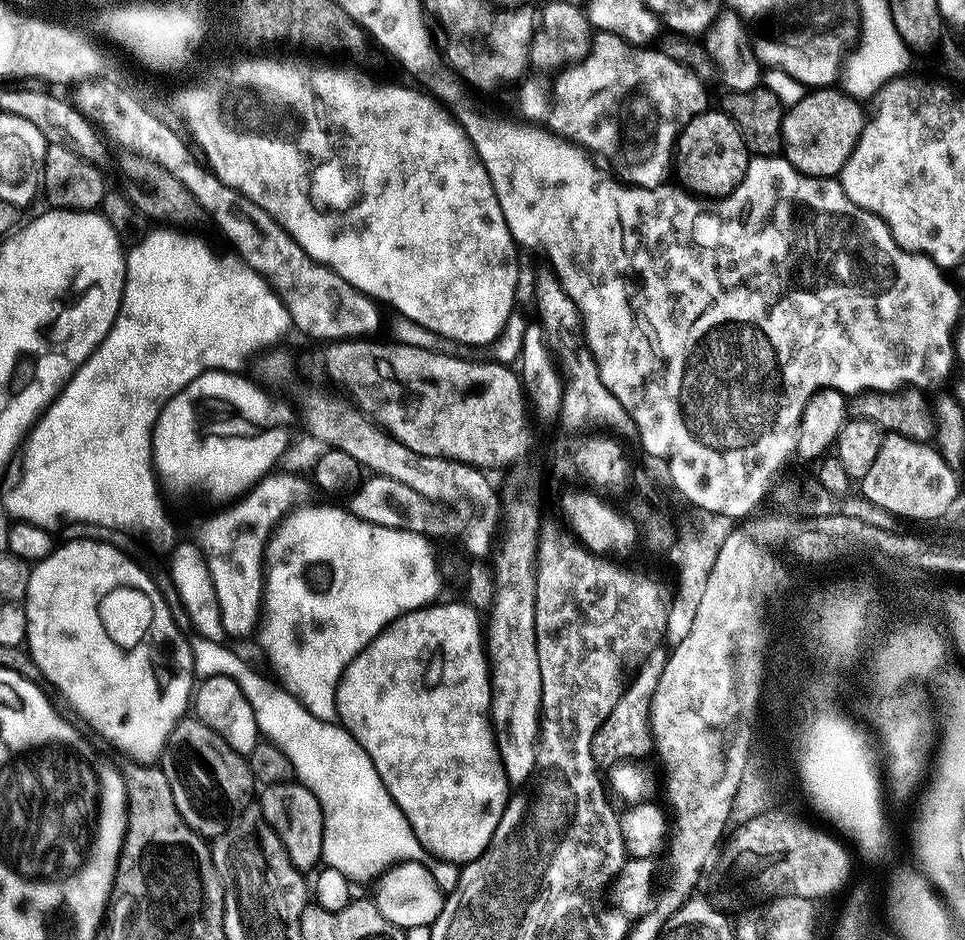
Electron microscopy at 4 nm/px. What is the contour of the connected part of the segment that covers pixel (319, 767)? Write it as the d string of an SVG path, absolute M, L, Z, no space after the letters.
M196 634L191 637L192 645L192 661L194 662L194 673L211 674L214 676L229 676L234 682L238 682L238 686L242 690L242 694L246 694L246 702L250 702L250 710L254 710L254 718L258 722L258 730L261 737L265 741L271 742L274 746L278 746L278 750L282 750L282 754L286 754L286 758L290 758L290 762L296 771L295 779L299 783L305 784L310 790L310 794L314 794L314 798L318 798L318 806L322 806L322 818L324 819L324 829L322 830L322 860L325 865L334 870L342 870L348 880L354 884L359 882L373 882L397 864L403 864L406 861L414 861L424 864L434 874L434 878L445 890L455 888L458 878L460 877L460 868L455 864L446 864L443 860L438 860L434 856L428 855L426 849L420 845L417 836L414 834L413 828L410 826L409 820L402 814L400 807L394 802L394 798L390 798L390 794L386 790L386 786L382 782L382 778L378 778L378 770L374 766L374 762L370 762L370 754L366 754L366 750L362 750L362 746L345 730L339 723L331 720L323 720L322 718L314 718L314 714L310 714L310 710L306 710L306 706L302 706L294 696L291 696L284 687L282 687L275 679L263 676L260 672L255 672L242 657L236 652L231 652L220 640L206 640L203 636Z

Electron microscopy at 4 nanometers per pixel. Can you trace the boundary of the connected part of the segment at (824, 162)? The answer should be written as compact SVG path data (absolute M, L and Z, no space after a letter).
M836 86L809 91L785 111L782 122L782 155L804 176L839 177L864 129L866 108Z

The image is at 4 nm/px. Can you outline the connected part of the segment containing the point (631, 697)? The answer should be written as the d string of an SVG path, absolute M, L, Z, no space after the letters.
M650 658L642 662L638 675L629 686L621 693L620 700L610 715L604 719L602 726L595 732L593 741L594 760L597 767L602 770L611 770L621 763L640 760L650 752L652 747L651 728L649 726L650 702L657 689L664 663L661 659Z

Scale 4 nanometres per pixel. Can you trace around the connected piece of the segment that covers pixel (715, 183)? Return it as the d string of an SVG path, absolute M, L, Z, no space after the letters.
M723 110L703 112L694 117L679 136L679 183L701 198L729 196L742 182L749 159L748 147L736 123Z

